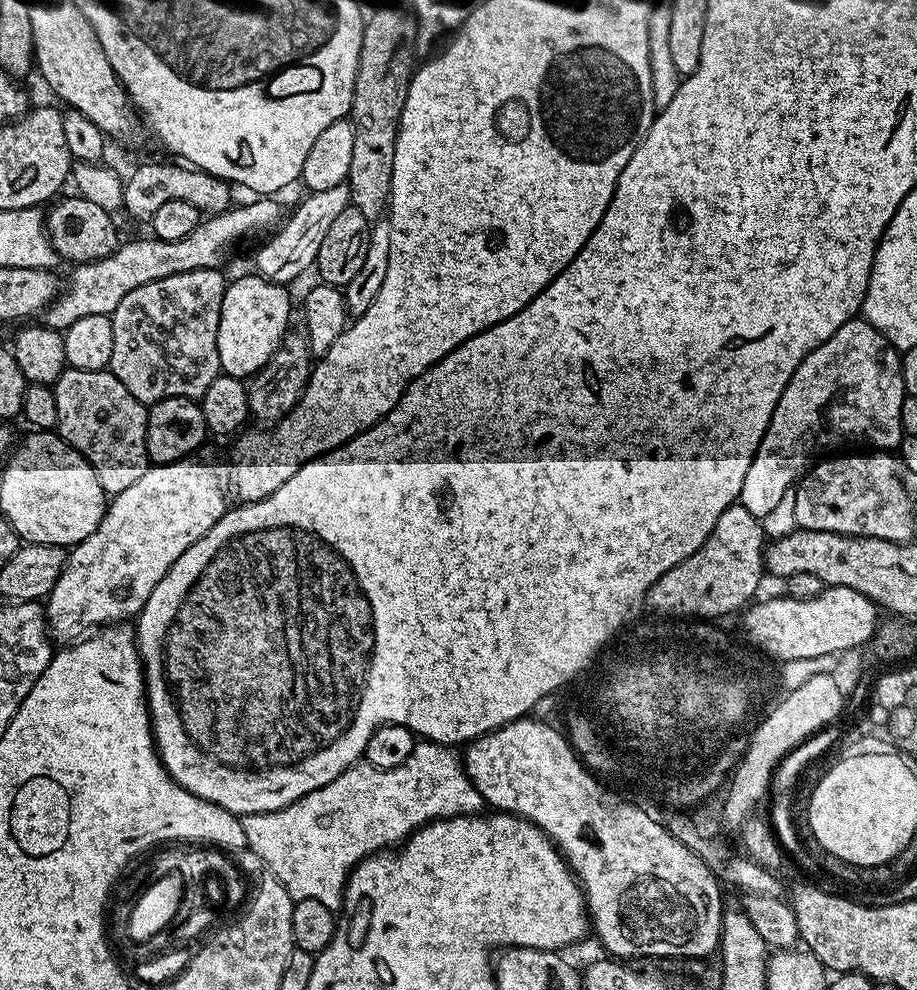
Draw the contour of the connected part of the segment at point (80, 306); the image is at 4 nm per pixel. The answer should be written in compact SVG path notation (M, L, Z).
M252 198L249 204L237 203L217 216L205 215L200 224L194 226L192 233L186 234L186 238L178 238L178 242L155 238L132 240L129 244L121 243L116 251L106 258L95 260L93 264L75 265L71 269L68 289L65 292L63 289L48 305L42 316L43 323L49 328L63 330L78 322L78 318L90 318L90 314L111 316L118 302L122 302L130 290L138 290L138 286L146 286L146 282L158 282L158 278L170 278L170 274L186 274L199 268L220 268L228 256L228 247L235 240L259 228L271 229L281 219L280 208L272 200L275 199Z

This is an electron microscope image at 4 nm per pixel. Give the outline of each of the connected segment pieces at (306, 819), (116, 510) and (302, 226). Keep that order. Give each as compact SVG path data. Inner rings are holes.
M421 739L414 746L412 756L406 758L406 762L402 762L402 766L394 766L393 768L375 768L374 765L367 762L357 762L352 767L346 769L342 774L338 774L338 778L334 778L334 782L326 782L326 786L322 786L318 790L314 790L310 794L306 794L302 798L298 798L294 802L290 802L290 806L286 806L282 810L274 810L273 812L263 812L262 814L250 814L249 816L240 817L240 825L246 834L247 851L252 852L258 859L264 863L265 869L274 874L274 878L286 890L286 894L290 894L293 902L305 900L306 898L314 898L314 902L322 902L322 906L326 906L330 911L339 913L344 903L344 886L348 882L348 875L352 869L369 854L375 854L381 850L387 849L389 846L396 846L405 838L412 835L416 829L433 820L447 820L449 816L467 816L476 814L485 807L484 800L478 794L476 787L470 782L470 778L464 773L464 766L459 755L456 756L451 747L443 744L435 744L432 740Z
M200 458L149 466L134 486L126 486L126 490L107 501L98 530L67 553L58 582L54 582L46 597L46 619L55 635L57 632L68 639L65 641L72 642L97 626L112 626L127 621L124 620L127 616L139 617L154 586L162 582L170 566L174 566L174 562L178 562L178 558L182 558L182 554L186 554L186 550L190 550L190 546L194 546L210 526L222 519L230 507L230 501L224 497L225 473L223 476L216 464L196 459Z
M347 183L334 186L331 190L308 192L305 197L305 200L293 210L292 217L288 221L285 219L275 229L276 236L256 252L255 271L265 280L285 286L299 281L303 277L300 275L315 265L318 250L322 250L322 242L326 239L326 233L330 231L334 218L338 218L342 210L350 207Z

